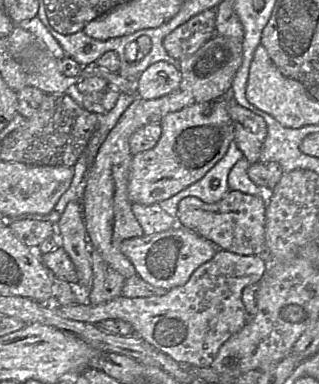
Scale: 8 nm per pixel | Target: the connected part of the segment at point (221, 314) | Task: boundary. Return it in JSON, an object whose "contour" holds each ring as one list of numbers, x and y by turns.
{"contour":[[218,250,208,262,198,267,188,282,169,290,163,296,119,296,99,304,54,304,58,314,79,322,97,324,105,320,129,322,135,335,182,365,211,367,220,347,247,323,242,301,243,290,258,284,267,268,265,255,243,256]]}

